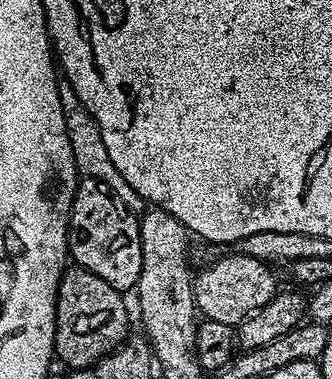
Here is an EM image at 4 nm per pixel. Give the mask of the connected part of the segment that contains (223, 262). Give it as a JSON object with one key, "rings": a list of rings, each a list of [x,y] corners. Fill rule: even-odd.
{"rings":[[[234,251],[231,257],[222,257],[212,262],[192,281],[197,312],[207,321],[239,326],[274,297],[276,286],[274,273],[270,269],[273,268],[267,262],[244,255],[241,251]]]}

